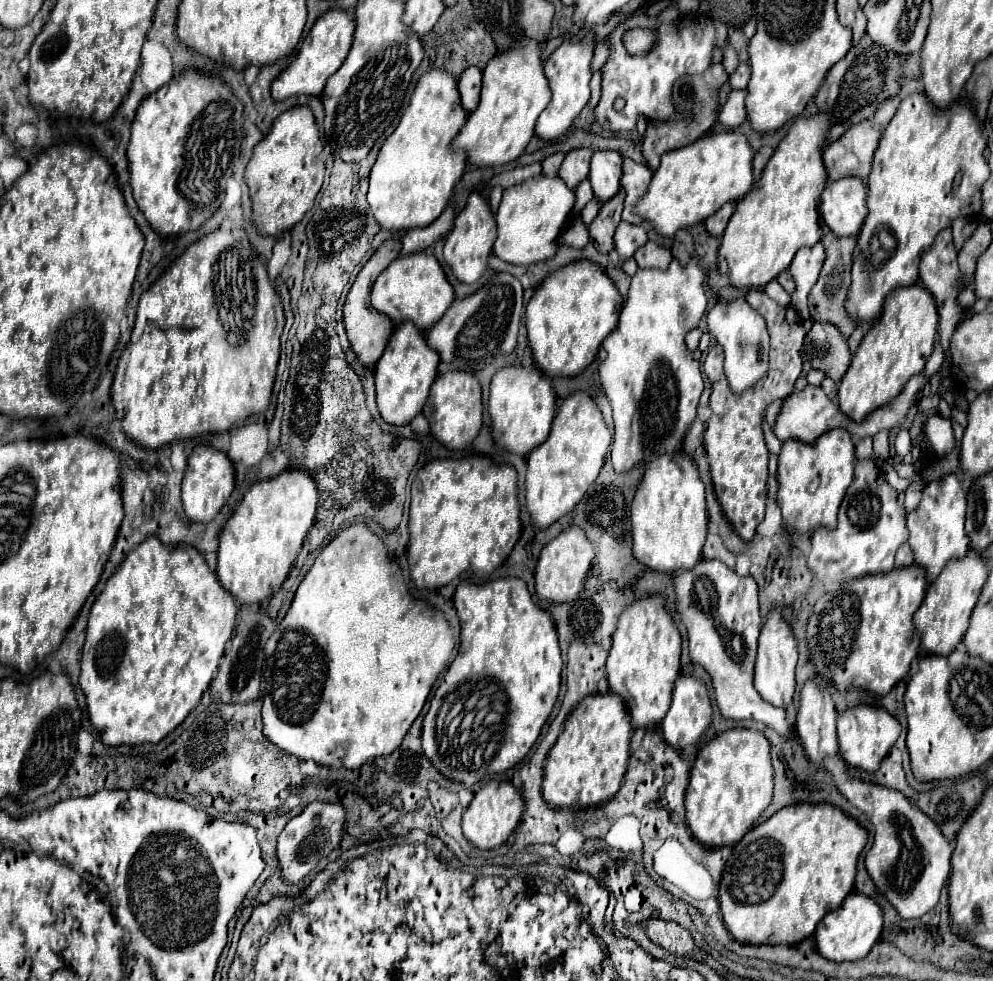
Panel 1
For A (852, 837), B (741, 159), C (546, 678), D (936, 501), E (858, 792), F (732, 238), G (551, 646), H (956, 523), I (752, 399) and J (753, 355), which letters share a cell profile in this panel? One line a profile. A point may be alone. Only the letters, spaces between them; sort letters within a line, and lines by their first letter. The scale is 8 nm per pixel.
A
B
C G
D H
E
F
I
J

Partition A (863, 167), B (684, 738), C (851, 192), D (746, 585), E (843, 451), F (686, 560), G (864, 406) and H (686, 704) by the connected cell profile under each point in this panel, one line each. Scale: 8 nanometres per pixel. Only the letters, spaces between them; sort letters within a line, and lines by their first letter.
A
B H
C
D
E
F
G

